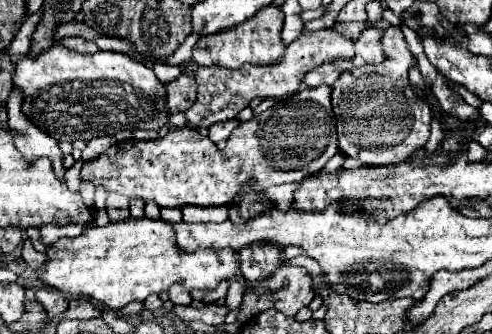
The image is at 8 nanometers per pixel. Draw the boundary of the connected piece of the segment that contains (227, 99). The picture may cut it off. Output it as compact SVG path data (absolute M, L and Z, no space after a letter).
M333 27L319 29L311 33L303 33L297 37L285 51L283 59L273 65L253 67L243 65L239 71L229 71L227 67L199 67L195 73L197 79L197 99L195 105L191 105L185 115L187 119L197 127L211 127L213 123L223 123L229 119L235 119L241 109L249 105L255 97L287 97L291 93L297 93L303 85L305 73L311 69L335 61L335 59L353 59L355 49L353 41L341 33L337 33Z

